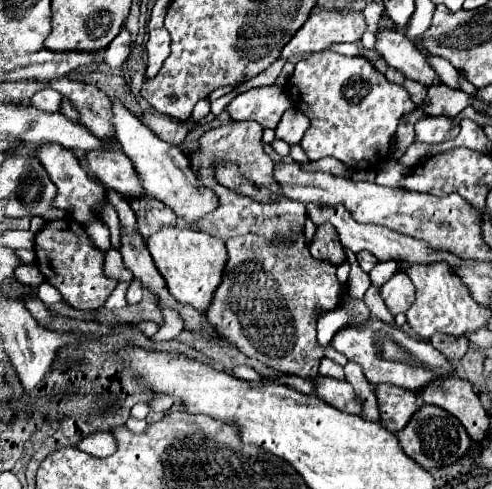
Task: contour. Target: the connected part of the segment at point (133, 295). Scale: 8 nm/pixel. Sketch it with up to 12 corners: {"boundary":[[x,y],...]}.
{"boundary":[[137,279],[129,283],[127,303],[139,303],[143,287]]}

